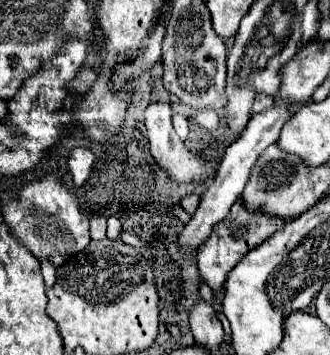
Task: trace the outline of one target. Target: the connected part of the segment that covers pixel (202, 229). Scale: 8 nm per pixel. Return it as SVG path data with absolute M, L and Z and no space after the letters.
M272 107L270 111L262 111L262 113L254 113L250 117L250 123L244 127L244 131L240 133L240 137L226 149L226 155L222 159L222 163L218 165L218 171L212 179L212 183L206 185L206 189L202 191L200 195L200 205L192 217L192 221L184 227L184 231L180 233L180 243L182 243L182 249L186 253L192 253L196 251L204 241L206 237L212 233L212 227L224 219L230 211L230 207L240 199L240 193L242 193L242 187L246 185L246 179L250 177L250 169L254 167L256 159L260 157L260 153L278 141L278 135L282 131L282 125L290 119L290 111L286 107Z

